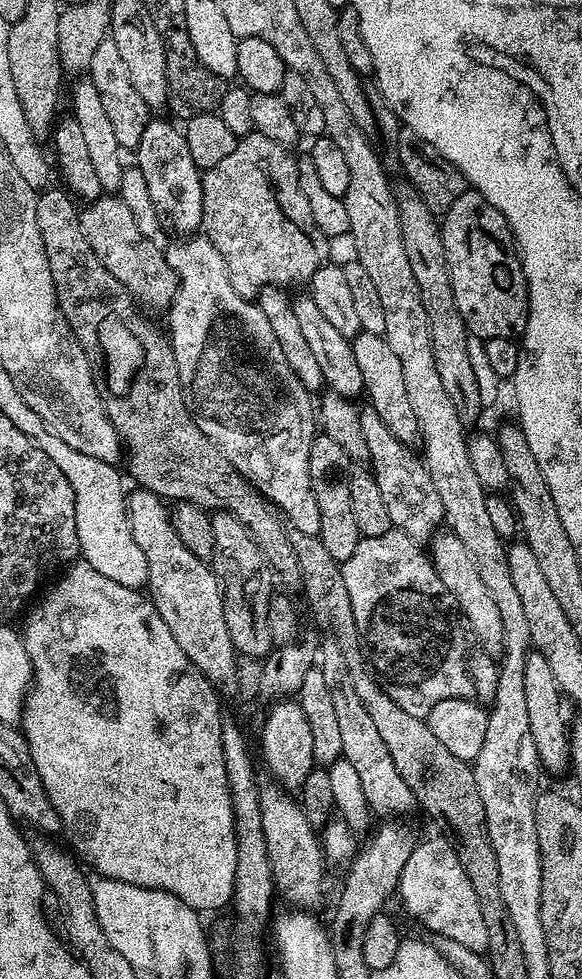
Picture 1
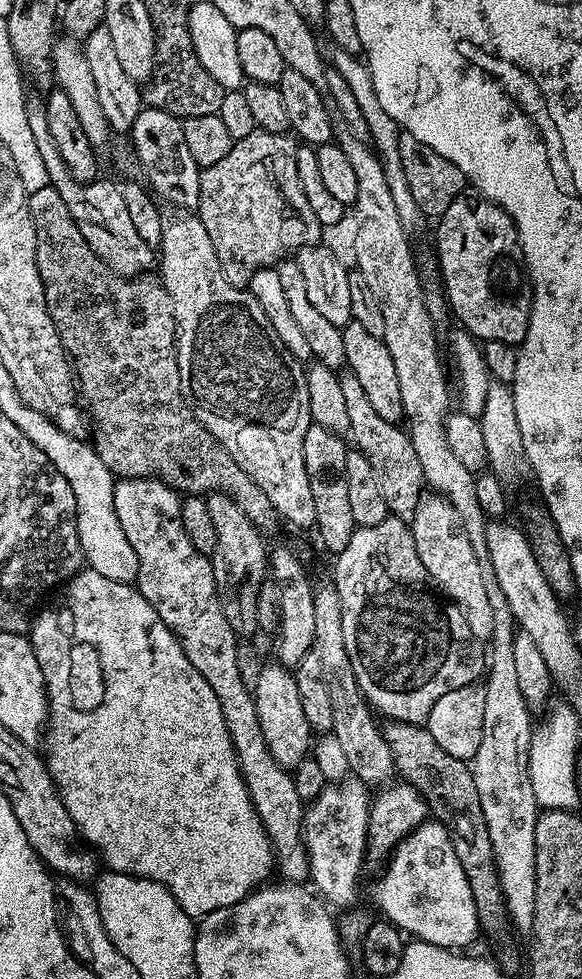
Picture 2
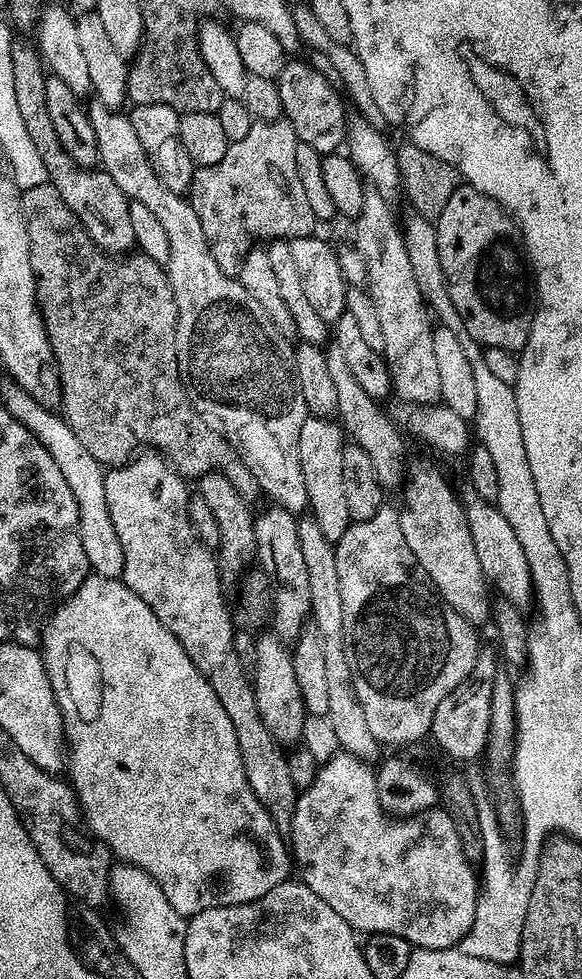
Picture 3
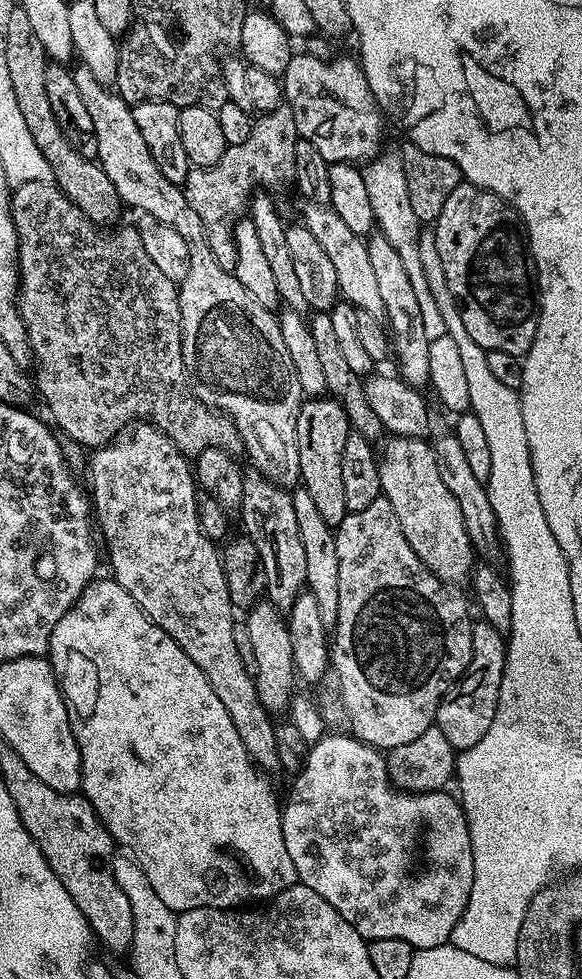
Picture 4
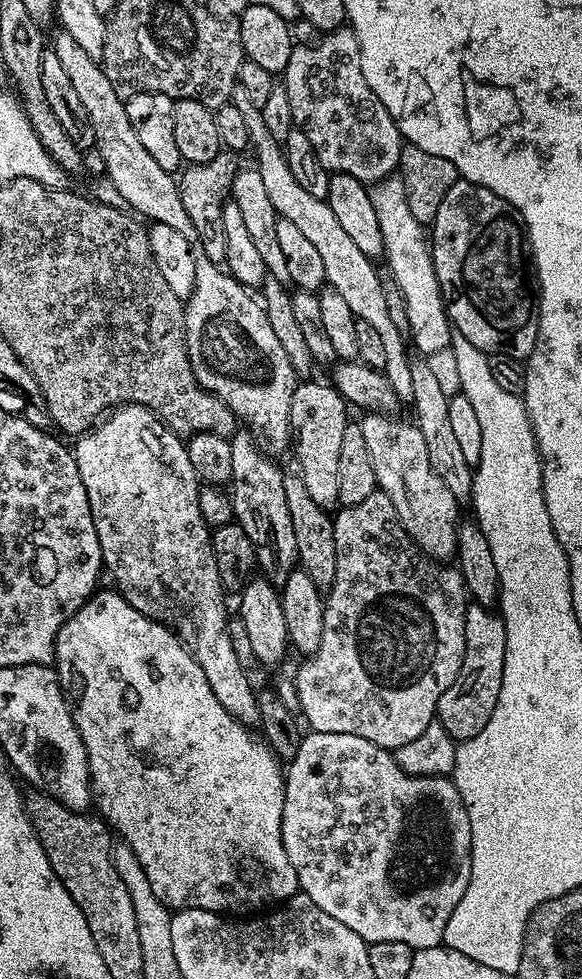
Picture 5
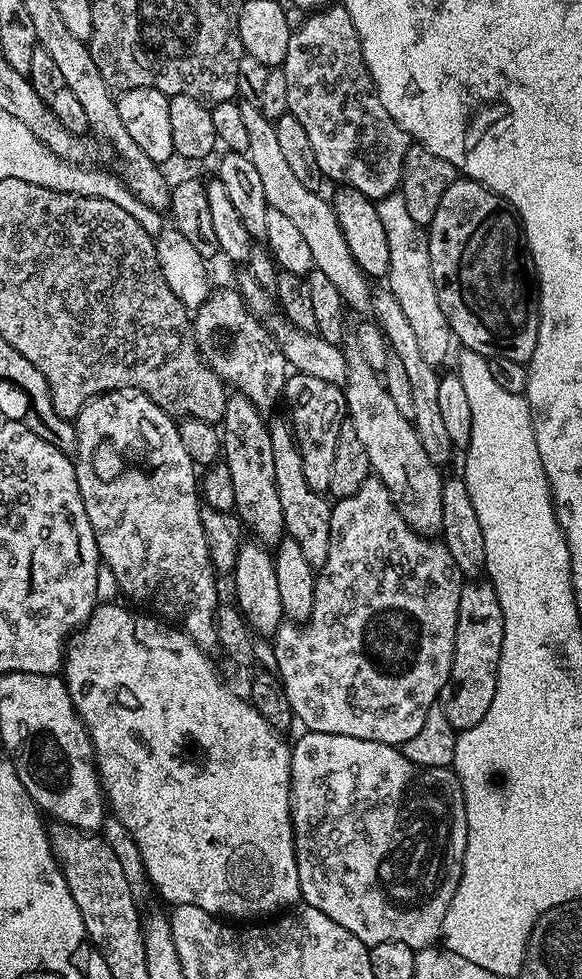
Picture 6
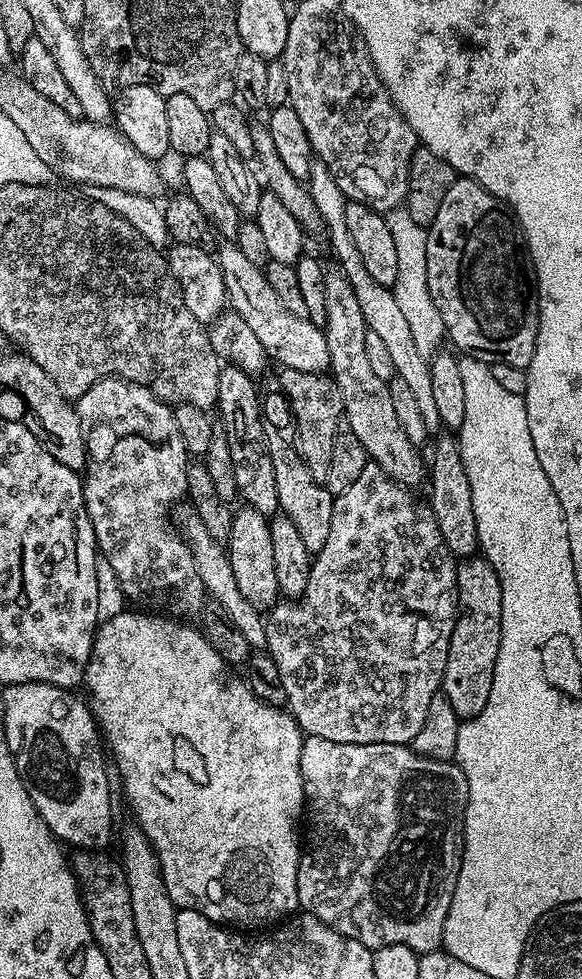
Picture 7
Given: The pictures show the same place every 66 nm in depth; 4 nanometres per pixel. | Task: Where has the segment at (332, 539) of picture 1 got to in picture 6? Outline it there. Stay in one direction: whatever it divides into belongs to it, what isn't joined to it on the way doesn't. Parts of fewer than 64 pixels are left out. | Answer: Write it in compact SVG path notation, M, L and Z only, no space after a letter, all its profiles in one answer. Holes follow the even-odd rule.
M296 372L295 374L289 375L287 382L284 384L284 395L283 399L288 400L288 404L292 407L292 432L291 435L296 441L298 450L302 454L302 474L306 474L306 483L310 485L310 490L315 492L327 493L328 487L330 486L330 473L334 471L334 449L338 447L338 430L342 430L342 422L348 415L348 403L344 397L344 389L339 384L331 384L325 382L323 378L314 378L314 374L306 374L305 372Z

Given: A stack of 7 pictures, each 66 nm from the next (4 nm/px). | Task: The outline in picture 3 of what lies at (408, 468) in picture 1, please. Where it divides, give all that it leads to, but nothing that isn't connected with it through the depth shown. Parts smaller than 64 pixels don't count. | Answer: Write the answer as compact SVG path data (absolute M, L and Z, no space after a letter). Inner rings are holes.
M332 342L327 345L325 351L327 369L330 370L331 381L334 382L338 397L337 415L338 423L344 430L345 437L350 438L351 443L362 446L366 455L370 457L370 463L374 465L378 473L378 482L386 490L399 489L406 479L406 463L408 448L404 445L405 433L396 427L395 421L387 411L383 412L381 401L370 398L366 390L354 378L350 371L350 365L346 362L342 350Z

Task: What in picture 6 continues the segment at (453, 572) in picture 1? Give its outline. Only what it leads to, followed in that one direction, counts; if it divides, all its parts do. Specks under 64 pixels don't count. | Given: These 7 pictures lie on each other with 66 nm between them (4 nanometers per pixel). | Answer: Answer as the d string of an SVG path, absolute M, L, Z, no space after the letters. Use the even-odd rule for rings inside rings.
M354 346L346 352L348 361L348 378L343 385L344 397L348 403L347 419L354 422L354 430L362 441L366 450L366 458L370 458L370 466L375 479L381 480L395 498L402 518L411 526L419 536L436 538L441 535L442 526L442 486L445 479L440 476L441 469L434 462L430 462L430 454L426 454L422 442L416 433L416 426L412 421L402 418L398 406L394 406L390 394L384 388L383 379L370 366L366 366L366 358Z

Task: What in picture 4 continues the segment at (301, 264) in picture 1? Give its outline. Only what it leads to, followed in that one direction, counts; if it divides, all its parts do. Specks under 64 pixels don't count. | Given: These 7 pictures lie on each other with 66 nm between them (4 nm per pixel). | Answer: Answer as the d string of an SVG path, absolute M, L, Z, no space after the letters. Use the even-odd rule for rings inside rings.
M281 102L274 110L259 113L253 119L250 138L246 138L246 142L241 144L229 144L225 159L218 161L214 166L189 167L188 177L182 187L190 206L194 206L198 218L202 218L210 254L214 254L222 270L235 273L236 247L232 230L236 221L241 219L254 189L263 186L272 190L275 184L293 179L297 139L298 126L294 126L294 110L290 110L288 104Z

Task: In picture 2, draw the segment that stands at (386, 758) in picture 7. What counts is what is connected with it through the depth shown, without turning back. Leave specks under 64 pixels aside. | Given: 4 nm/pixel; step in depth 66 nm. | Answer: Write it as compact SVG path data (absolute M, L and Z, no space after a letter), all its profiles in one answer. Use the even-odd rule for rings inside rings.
M355 778L329 783L304 809L304 845L311 883L329 905L337 904L340 910L351 909L360 892L360 871L366 865L369 809L369 789ZM431 818L425 820L396 847L386 867L384 877L376 884L376 904L383 919L409 937L425 940L434 946L464 950L467 944L475 942L480 932L478 910L474 906L474 894L470 894L470 882L466 882L462 862L458 862L458 854L454 854L452 833L446 825Z

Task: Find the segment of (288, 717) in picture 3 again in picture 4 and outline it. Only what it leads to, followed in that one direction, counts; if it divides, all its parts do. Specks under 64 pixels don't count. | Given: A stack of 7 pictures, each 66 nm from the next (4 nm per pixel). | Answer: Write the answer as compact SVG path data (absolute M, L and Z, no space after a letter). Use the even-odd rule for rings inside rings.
M267 598L257 600L253 608L247 609L246 623L250 634L250 643L254 649L254 679L258 690L258 702L262 702L269 714L282 714L289 711L294 691L294 650L290 650L290 630L285 613L275 608Z

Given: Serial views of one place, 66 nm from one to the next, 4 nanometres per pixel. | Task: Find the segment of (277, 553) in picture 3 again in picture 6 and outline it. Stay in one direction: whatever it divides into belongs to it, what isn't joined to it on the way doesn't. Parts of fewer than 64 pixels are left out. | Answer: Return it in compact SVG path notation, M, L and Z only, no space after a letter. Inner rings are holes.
M239 394L229 395L226 402L226 414L222 421L222 460L230 470L230 479L234 481L236 495L236 515L240 517L245 529L252 532L257 541L265 546L275 546L284 539L284 519L282 518L282 502L278 498L278 486L274 482L274 450L273 433L268 433L264 425L261 409L250 402L250 398Z

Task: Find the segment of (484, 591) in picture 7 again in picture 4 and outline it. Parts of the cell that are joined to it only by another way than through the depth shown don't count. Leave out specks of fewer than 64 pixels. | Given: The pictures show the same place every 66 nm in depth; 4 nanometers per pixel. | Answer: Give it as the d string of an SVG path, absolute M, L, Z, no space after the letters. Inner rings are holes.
M480 618L473 623L470 646L472 647L470 662L460 679L440 700L434 721L434 727L442 730L446 742L450 742L450 746L457 750L475 746L486 735L486 730L490 730L490 722L494 722L504 673L506 636Z

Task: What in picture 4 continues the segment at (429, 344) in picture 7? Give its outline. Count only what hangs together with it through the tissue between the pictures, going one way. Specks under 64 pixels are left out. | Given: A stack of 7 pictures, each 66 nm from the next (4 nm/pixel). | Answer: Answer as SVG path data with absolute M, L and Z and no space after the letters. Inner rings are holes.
M383 151L380 155L373 157L363 167L362 174L365 179L366 190L370 194L370 206L373 207L377 229L390 242L390 246L393 246L394 250L397 251L402 266L406 269L407 277L410 279L415 298L418 301L419 314L422 316L422 328L430 341L447 333L445 322L434 303L434 296L429 293L429 287L423 273L418 251L422 222L411 209L410 194L407 193L405 166L402 165L399 151L388 151Z

